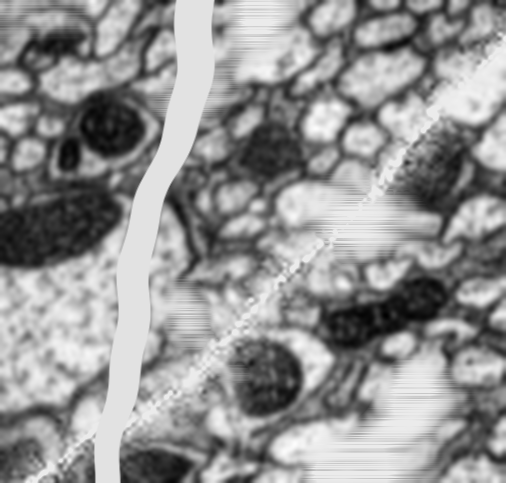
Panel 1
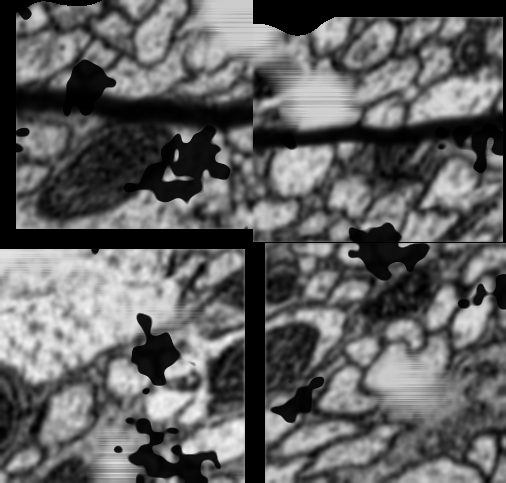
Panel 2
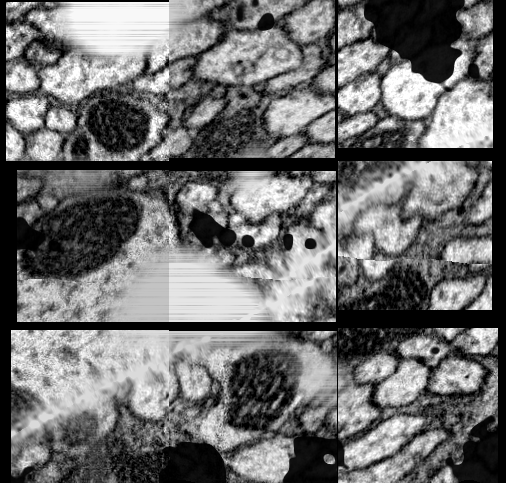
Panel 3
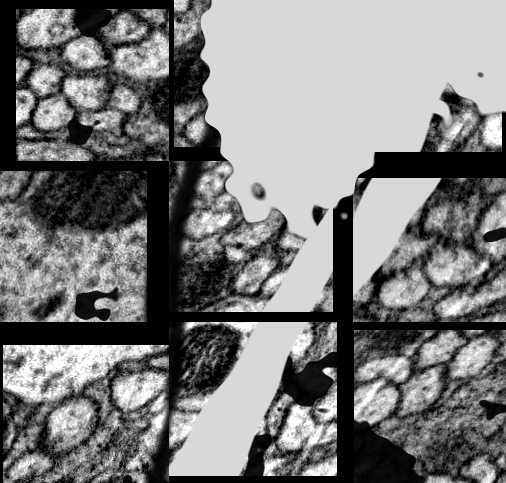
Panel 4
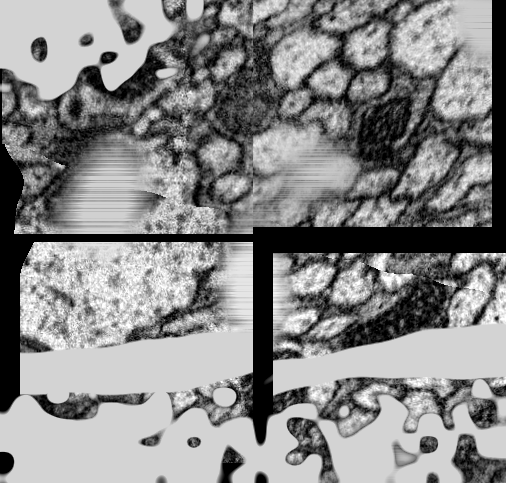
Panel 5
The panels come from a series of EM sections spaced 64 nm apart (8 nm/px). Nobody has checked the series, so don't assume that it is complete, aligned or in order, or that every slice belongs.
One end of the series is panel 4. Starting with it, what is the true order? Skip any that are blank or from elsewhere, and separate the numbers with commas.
4, 2, 5, 3, 1

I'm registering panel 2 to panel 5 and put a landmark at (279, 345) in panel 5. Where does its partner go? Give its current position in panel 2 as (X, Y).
(292, 318)

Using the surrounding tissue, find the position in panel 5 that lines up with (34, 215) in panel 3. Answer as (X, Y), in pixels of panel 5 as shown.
(45, 178)

